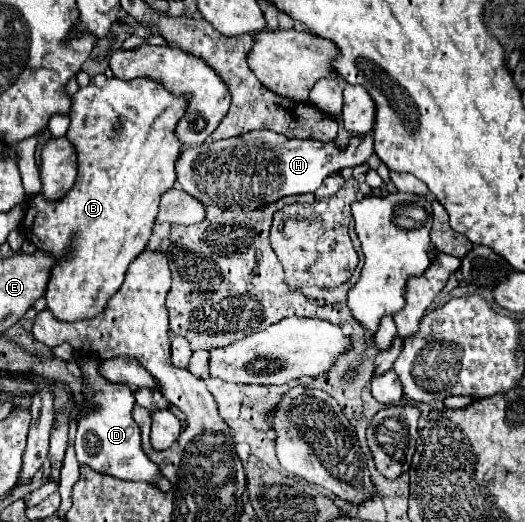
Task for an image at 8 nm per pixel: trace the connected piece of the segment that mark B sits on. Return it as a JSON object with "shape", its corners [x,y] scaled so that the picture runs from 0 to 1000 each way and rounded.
{"shape":[[[187,142],[164,169],[152,169],[137,184],[133,245],[126,264],[145,284],[149,299],[145,349],[110,387],[88,387],[76,372],[61,375],[46,414],[46,425],[57,425],[57,433],[42,437],[50,456],[65,464],[69,475],[80,475],[110,494],[88,552],[88,590],[110,613],[141,617],[194,602],[206,575],[232,548],[248,502],[274,483],[301,410],[301,383],[331,356],[335,345],[331,310],[347,280],[335,272],[331,241],[350,211],[354,188],[320,180],[309,161],[286,157],[282,149],[238,155]]]}

